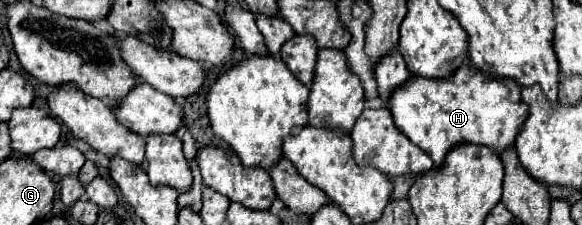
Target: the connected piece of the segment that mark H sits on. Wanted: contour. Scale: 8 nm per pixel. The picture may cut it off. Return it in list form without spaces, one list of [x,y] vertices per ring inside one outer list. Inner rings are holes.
[[[397,49],[389,57],[383,57],[381,65],[375,69],[379,99],[385,103],[385,107],[389,105],[395,125],[415,145],[429,153],[437,169],[441,169],[445,163],[447,153],[461,143],[489,145],[499,155],[515,145],[515,139],[525,119],[529,117],[529,107],[521,101],[521,87],[513,79],[491,77],[489,73],[473,69],[469,63],[467,67],[457,69],[449,79],[425,79],[415,75],[409,81],[411,75],[413,73],[407,71],[405,61]]]

